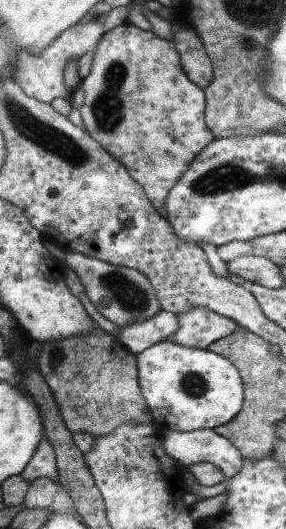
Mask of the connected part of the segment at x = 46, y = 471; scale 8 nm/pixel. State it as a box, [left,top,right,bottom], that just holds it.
[23,430,60,483]

